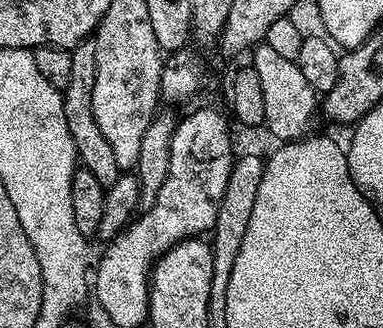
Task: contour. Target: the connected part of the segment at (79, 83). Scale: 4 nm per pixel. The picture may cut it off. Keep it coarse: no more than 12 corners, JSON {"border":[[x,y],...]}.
{"border":[[96,48],[70,50],[64,120],[81,169],[116,184],[116,156],[96,124]]}

